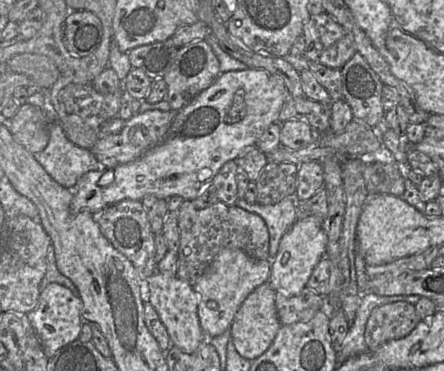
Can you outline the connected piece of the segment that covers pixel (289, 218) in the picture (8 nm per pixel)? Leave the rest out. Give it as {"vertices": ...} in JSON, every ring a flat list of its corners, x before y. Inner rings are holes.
{"vertices":[[287,197,273,205,249,204,243,198,238,198,235,205,264,220,269,233,269,260,275,259,281,238,297,220,295,198]]}

